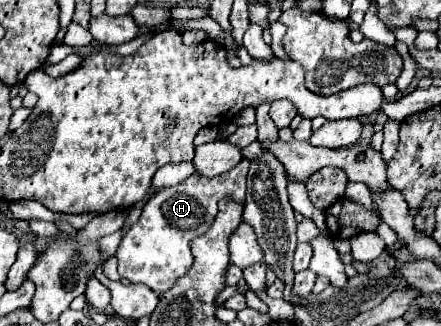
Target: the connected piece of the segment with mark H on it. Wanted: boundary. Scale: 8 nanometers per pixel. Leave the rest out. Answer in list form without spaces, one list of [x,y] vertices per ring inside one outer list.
[[[243,159],[235,169],[223,175],[203,177],[199,173],[193,173],[179,185],[159,191],[151,201],[147,201],[139,221],[127,231],[115,253],[115,257],[119,259],[119,275],[129,279],[131,283],[145,283],[155,293],[163,293],[167,287],[171,287],[181,275],[191,269],[195,257],[189,251],[189,243],[213,225],[217,203],[229,197],[237,205],[245,205],[247,171],[249,161]]]

